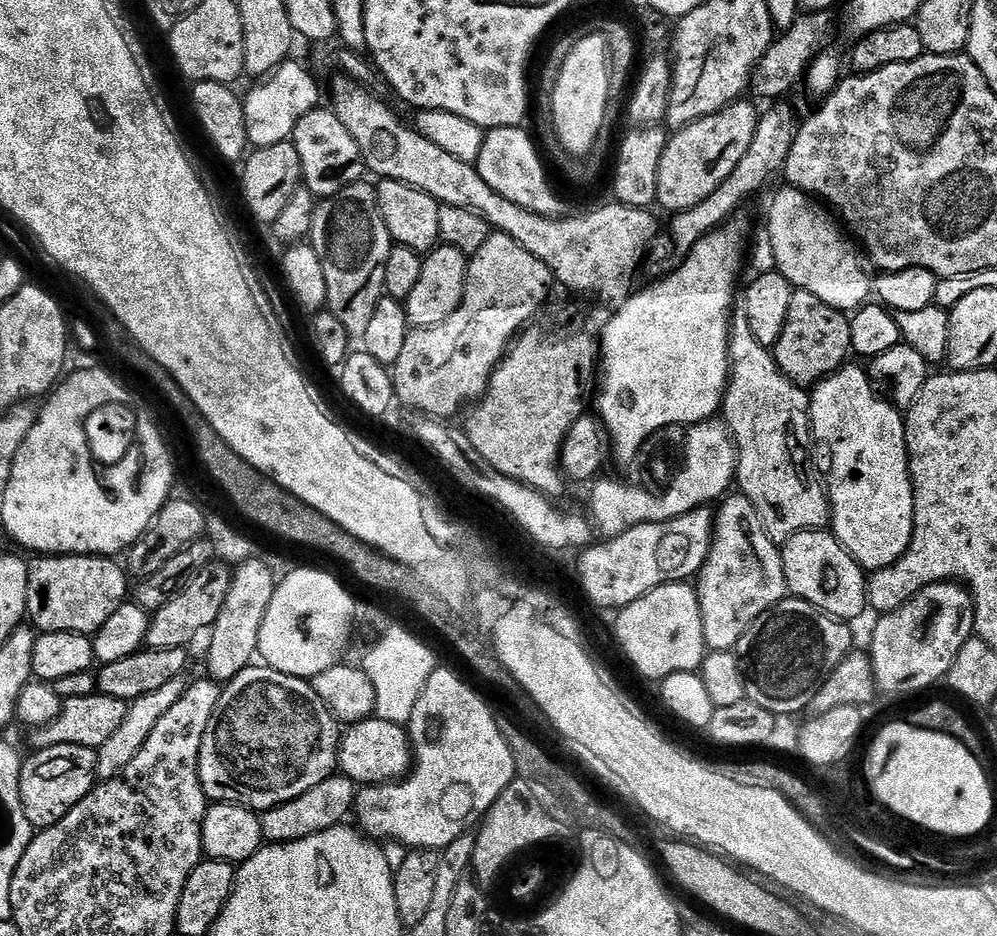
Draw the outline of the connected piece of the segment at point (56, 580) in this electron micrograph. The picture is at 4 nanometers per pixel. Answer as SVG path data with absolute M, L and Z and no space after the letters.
M41 555L28 570L28 614L31 627L45 632L77 632L91 637L130 596L130 576L106 556Z

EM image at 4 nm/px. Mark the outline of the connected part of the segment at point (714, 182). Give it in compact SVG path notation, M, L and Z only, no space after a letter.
M743 103L729 104L721 112L669 135L662 162L658 162L656 195L656 204L664 207L668 214L690 210L700 202L706 202L706 198L710 198L726 178L734 174L734 166L742 162L746 150L750 150L750 142L754 142L754 130L760 121L757 105Z

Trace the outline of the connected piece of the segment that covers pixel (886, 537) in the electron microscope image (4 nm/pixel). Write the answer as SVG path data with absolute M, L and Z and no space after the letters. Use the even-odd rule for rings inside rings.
M851 366L839 368L810 392L813 437L819 443L821 440L832 455L832 473L826 476L828 502L832 506L830 531L869 573L889 568L906 554L916 517L916 490L912 487L901 409L860 408L864 396L872 400L876 392L871 375ZM835 396L848 408L824 408Z

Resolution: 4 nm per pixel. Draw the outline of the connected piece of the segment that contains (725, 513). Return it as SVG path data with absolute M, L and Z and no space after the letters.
M728 494L719 501L718 507L715 509L715 524L713 526L712 548L709 550L708 557L705 558L704 565L698 573L698 591L700 593L700 609L702 610L702 630L704 631L704 643L713 652L730 652L736 647L736 643L743 638L752 627L752 624L759 616L767 614L775 604L781 604L789 595L788 583L786 582L786 574L784 573L784 563L780 557L781 549L772 541L770 534L766 530L766 526L762 522L762 518L758 514L758 510L754 506L754 502L750 502L743 494Z

